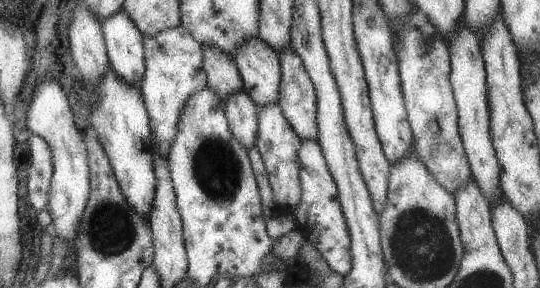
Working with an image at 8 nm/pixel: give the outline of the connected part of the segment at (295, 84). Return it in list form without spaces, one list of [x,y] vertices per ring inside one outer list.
[[[294,50],[276,52],[281,70],[278,105],[300,140],[317,141],[315,93],[309,75]]]

